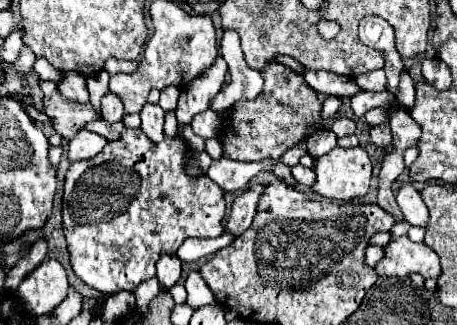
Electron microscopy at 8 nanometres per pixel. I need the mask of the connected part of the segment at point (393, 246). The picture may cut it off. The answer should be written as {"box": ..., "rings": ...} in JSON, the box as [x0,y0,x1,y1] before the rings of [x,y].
{"box":[374,235,440,279],"rings":[[[404,235],[392,239],[384,247],[384,257],[374,269],[382,277],[406,279],[412,273],[418,273],[424,279],[432,279],[440,275],[440,259],[426,243],[414,243],[408,235]]]}

